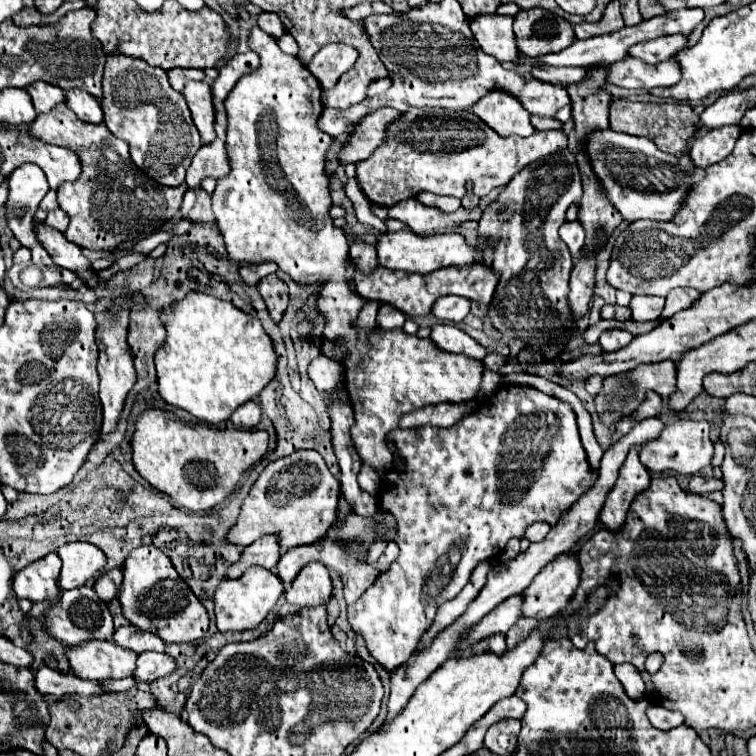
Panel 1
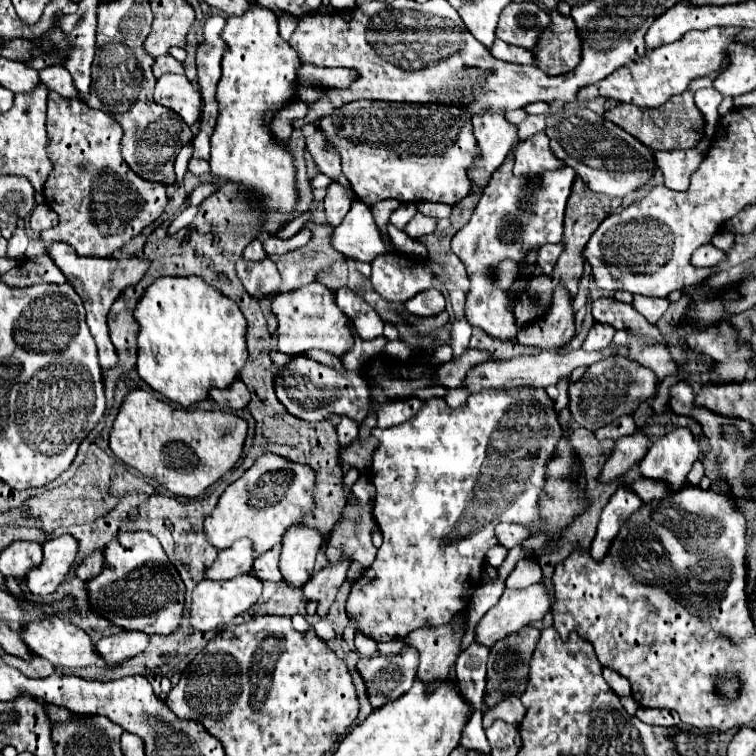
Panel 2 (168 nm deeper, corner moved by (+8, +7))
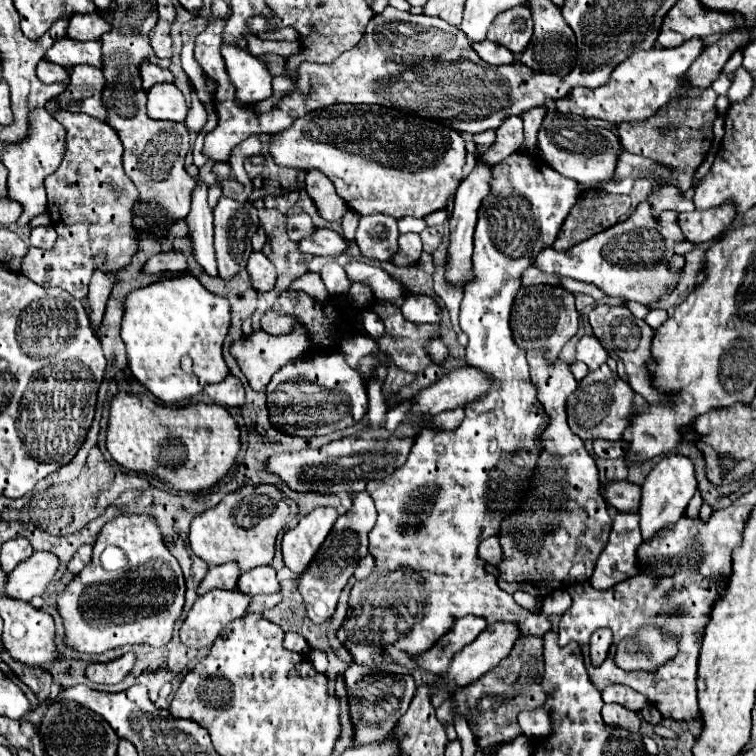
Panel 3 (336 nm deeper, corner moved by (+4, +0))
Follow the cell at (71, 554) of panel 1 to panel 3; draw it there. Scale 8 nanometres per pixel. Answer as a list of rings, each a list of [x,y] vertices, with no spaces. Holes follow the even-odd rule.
[[[34,552],[28,560],[18,564],[14,572],[8,574],[6,592],[12,598],[30,602],[34,596],[42,596],[46,586],[54,580],[58,572],[58,556],[52,552]]]

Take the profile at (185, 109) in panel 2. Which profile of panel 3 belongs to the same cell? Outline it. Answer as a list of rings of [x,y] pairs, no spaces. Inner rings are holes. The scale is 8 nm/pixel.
[[[154,84],[148,90],[148,116],[154,120],[184,122],[188,106],[184,94],[174,84]]]

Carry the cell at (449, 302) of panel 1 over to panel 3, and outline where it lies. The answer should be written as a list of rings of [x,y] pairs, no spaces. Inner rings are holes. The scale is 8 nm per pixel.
[[[408,294],[402,302],[402,314],[404,314],[406,320],[422,322],[422,324],[424,322],[434,324],[434,322],[442,320],[440,306],[428,294]]]

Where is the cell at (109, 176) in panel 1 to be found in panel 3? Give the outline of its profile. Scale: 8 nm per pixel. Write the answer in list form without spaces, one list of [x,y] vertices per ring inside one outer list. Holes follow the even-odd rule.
[[[58,108],[52,116],[66,128],[68,142],[58,172],[44,180],[48,192],[48,214],[58,230],[54,248],[30,247],[22,274],[40,286],[58,286],[82,300],[88,294],[92,270],[114,272],[130,264],[138,252],[138,228],[134,228],[134,204],[138,190],[122,168],[122,142],[102,120],[88,114],[74,114]]]

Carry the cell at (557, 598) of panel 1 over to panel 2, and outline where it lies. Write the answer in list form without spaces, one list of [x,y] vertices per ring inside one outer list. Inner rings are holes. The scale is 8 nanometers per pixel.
[[[534,583],[532,587],[526,587],[526,589],[506,589],[500,601],[476,625],[474,641],[486,647],[492,647],[496,641],[516,633],[518,629],[532,625],[534,621],[540,621],[548,609],[550,609],[550,595],[542,583]]]

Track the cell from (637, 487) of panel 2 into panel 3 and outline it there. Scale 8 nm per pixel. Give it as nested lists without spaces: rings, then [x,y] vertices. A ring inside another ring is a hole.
[[[612,482],[604,486],[602,496],[610,506],[614,506],[620,512],[636,512],[640,498],[642,498],[642,488],[632,484],[632,482]]]

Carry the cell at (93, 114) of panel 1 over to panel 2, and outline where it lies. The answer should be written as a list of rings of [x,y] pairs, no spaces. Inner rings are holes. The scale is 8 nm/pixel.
[[[50,65],[38,71],[40,81],[56,93],[62,93],[62,97],[74,97],[78,93],[74,93],[74,83],[70,81],[70,73],[66,73],[66,69],[62,69],[62,65]]]

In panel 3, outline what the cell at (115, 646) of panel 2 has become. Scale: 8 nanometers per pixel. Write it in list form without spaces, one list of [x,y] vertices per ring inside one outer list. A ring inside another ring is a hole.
[[[126,652],[120,658],[110,660],[110,662],[92,662],[92,664],[88,664],[86,666],[86,676],[92,682],[118,684],[128,676],[128,672],[132,670],[134,664],[136,664],[134,652]]]

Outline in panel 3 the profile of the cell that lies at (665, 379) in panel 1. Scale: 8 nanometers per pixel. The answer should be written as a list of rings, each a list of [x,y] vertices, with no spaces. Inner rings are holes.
[[[602,364],[602,368],[588,372],[588,376],[578,382],[578,388],[568,396],[566,402],[568,424],[572,432],[580,436],[584,442],[592,442],[596,438],[606,440],[622,438],[622,432],[630,426],[630,418],[634,416],[632,412],[634,394],[636,392],[630,388],[630,384],[626,384],[616,372],[612,372],[608,364]]]

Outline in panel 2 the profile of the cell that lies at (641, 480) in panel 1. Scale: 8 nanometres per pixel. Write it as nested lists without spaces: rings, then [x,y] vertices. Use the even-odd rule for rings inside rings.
[[[624,485],[610,497],[608,505],[602,511],[600,523],[598,523],[598,533],[592,541],[590,547],[590,555],[594,557],[594,561],[602,561],[612,545],[612,541],[616,539],[616,535],[620,533],[620,527],[624,525],[624,521],[636,513],[642,507],[642,501],[638,501],[638,497],[634,497],[634,493],[630,493],[630,489],[626,489]]]

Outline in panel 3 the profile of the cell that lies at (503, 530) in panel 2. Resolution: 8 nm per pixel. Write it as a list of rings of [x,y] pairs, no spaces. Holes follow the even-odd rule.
[[[492,536],[492,538],[486,538],[480,546],[478,546],[478,554],[482,560],[486,560],[488,564],[500,564],[502,562],[502,546],[500,546],[500,540],[498,536]]]

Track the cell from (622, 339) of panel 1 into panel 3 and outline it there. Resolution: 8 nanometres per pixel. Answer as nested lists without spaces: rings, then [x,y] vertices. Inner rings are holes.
[[[582,336],[576,346],[576,360],[588,364],[590,370],[596,370],[608,360],[608,352],[602,348],[600,340],[594,340],[594,336]]]

